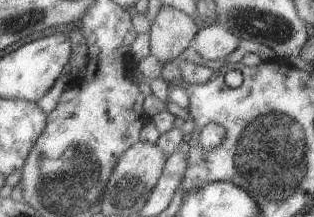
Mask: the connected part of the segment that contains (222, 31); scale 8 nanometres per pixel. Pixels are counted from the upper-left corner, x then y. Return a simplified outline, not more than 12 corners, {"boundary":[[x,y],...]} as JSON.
{"boundary":[[218,23],[191,43],[202,59],[223,60],[240,40]]}

